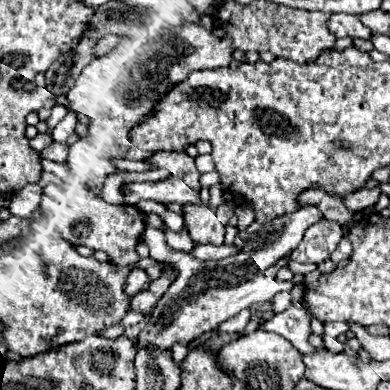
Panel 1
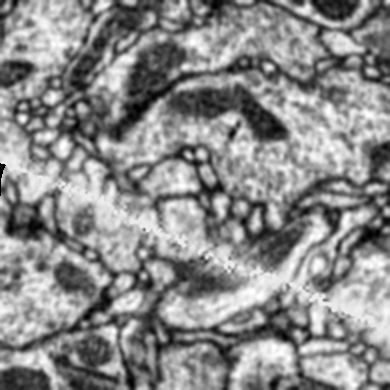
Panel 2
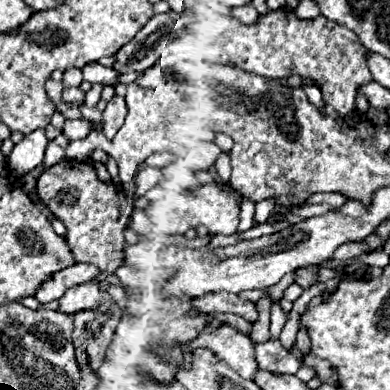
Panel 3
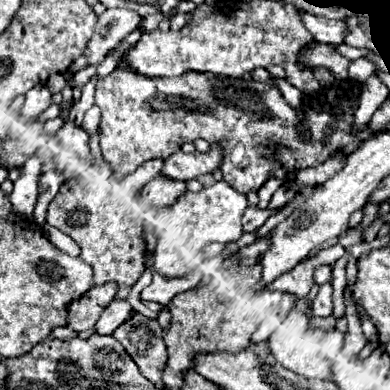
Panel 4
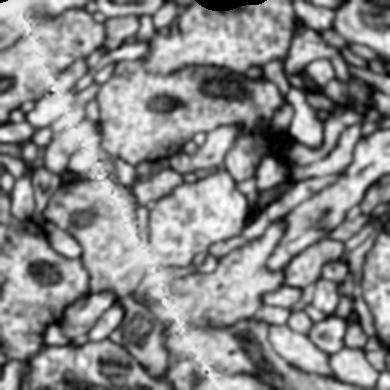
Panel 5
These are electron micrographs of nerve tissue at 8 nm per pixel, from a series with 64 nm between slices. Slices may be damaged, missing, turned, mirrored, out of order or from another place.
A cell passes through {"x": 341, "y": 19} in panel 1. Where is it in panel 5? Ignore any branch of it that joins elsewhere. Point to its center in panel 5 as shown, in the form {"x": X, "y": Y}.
{"x": 319, "y": 19}

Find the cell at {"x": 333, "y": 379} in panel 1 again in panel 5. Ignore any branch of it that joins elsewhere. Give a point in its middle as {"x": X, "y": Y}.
{"x": 349, "y": 366}

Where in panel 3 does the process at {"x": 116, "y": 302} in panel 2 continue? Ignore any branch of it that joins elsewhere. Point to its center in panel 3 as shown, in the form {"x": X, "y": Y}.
{"x": 87, "y": 296}

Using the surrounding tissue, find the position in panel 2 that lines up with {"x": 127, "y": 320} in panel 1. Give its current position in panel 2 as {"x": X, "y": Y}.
{"x": 116, "y": 314}

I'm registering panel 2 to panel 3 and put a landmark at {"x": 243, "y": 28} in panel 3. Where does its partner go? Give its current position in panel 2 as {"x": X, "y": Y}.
{"x": 187, "y": 32}

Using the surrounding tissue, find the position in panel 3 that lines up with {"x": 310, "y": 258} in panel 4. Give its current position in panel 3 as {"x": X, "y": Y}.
{"x": 293, "y": 276}

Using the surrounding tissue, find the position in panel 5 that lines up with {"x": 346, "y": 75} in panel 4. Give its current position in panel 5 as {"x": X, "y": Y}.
{"x": 344, "y": 69}

